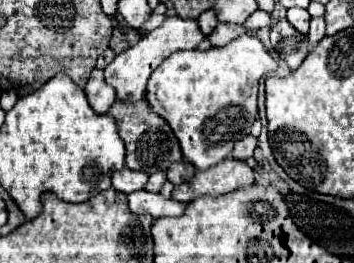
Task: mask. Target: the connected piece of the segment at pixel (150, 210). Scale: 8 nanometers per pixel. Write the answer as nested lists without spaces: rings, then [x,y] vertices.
[[[139,190],[127,196],[129,198],[129,210],[133,214],[151,214],[153,218],[163,216],[181,216],[185,212],[183,202],[175,202],[171,198],[163,198],[161,194]]]

